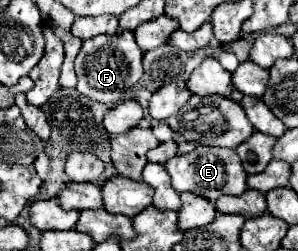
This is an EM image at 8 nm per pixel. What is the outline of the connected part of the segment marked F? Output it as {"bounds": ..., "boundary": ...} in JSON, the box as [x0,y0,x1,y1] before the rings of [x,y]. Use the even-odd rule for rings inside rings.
{"bounds":[76,30,144,104],"boundary":[[[124,30],[118,34],[98,34],[96,38],[88,38],[82,44],[80,54],[76,56],[76,74],[78,86],[76,90],[96,102],[116,104],[124,98],[132,96],[132,88],[142,78],[142,56],[144,52],[134,42],[134,32]]]}

